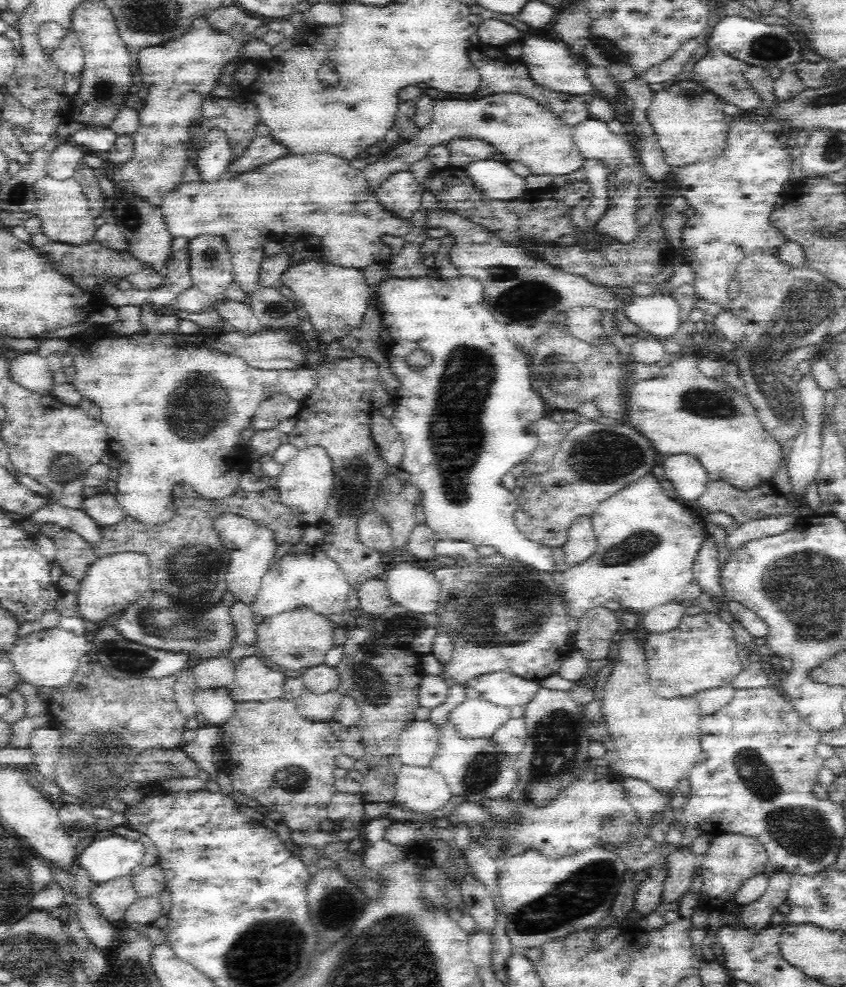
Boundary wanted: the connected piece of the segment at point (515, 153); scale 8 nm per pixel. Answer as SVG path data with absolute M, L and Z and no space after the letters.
M506 93L473 100L434 99L432 122L416 138L395 141L392 150L362 170L367 187L375 192L391 174L408 171L414 162L426 158L433 146L446 144L460 135L488 142L507 160L528 166L529 174L534 176L564 176L580 170L585 161L574 142L573 127L530 97Z

